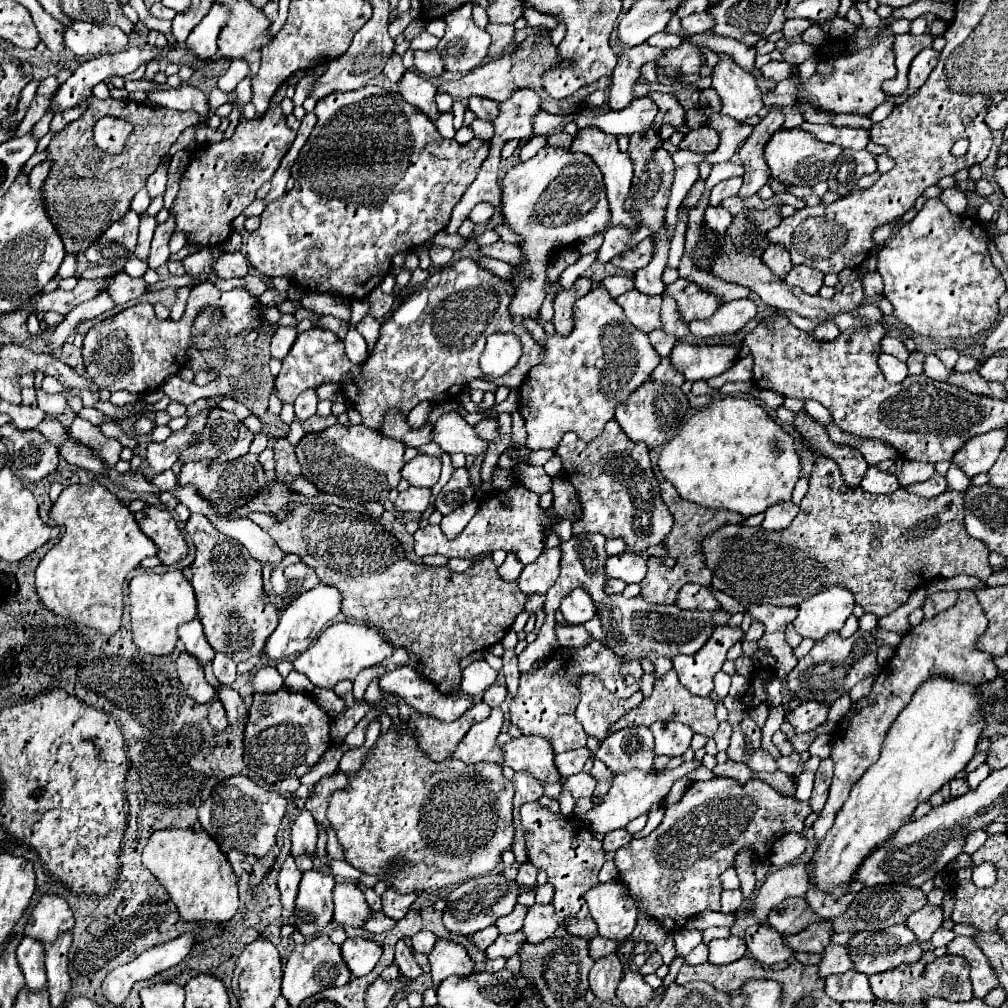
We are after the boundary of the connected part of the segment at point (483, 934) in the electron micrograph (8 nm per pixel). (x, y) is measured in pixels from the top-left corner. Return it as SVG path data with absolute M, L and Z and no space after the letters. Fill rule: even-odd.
M490 925L488 929L482 929L480 933L474 933L470 939L478 949L486 949L496 941L496 937L498 937L498 929L496 929L496 925Z

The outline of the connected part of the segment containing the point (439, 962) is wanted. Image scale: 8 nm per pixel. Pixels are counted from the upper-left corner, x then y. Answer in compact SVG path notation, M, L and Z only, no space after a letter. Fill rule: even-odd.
M442 937L436 939L436 945L428 955L428 959L432 965L432 979L436 987L450 975L464 977L464 973L476 971L476 965L468 957L466 949L452 939L442 939Z

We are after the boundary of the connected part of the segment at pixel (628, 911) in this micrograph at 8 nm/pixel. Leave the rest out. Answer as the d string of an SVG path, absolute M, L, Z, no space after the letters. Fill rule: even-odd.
M622 881L598 883L584 895L590 915L598 925L598 935L626 941L636 927L636 905Z

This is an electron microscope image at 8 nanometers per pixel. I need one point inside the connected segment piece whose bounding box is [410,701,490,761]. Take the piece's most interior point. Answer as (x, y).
(438, 739)

